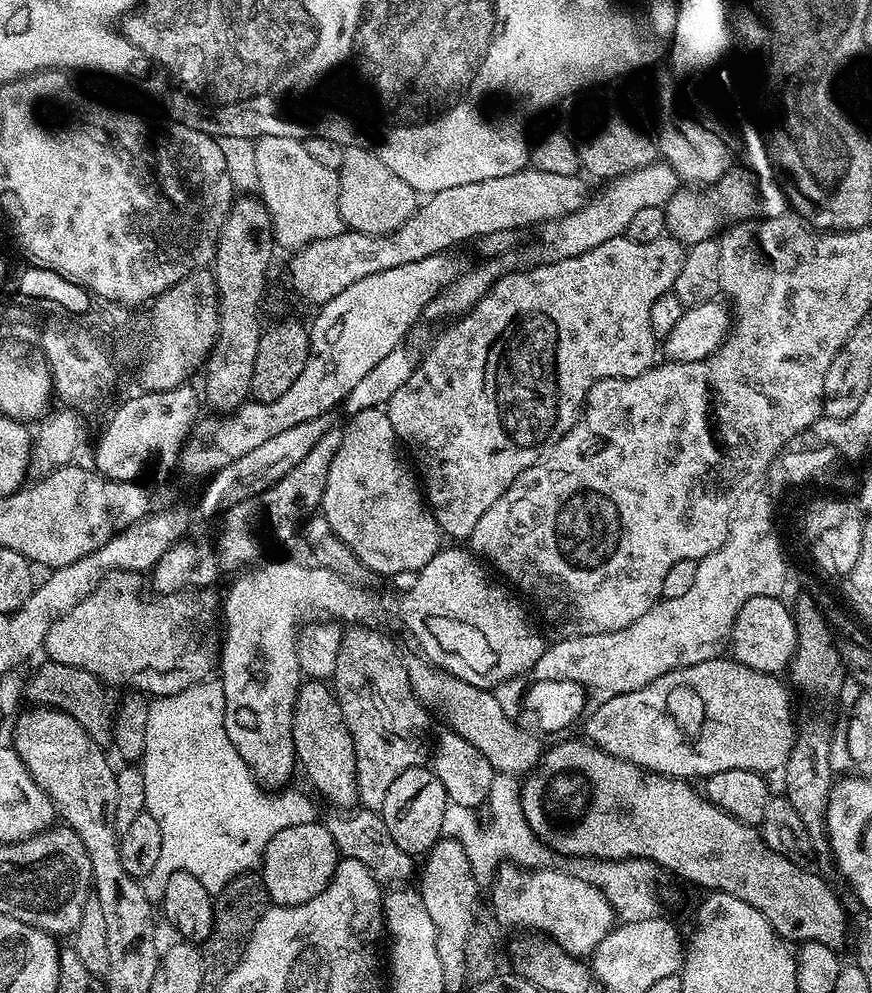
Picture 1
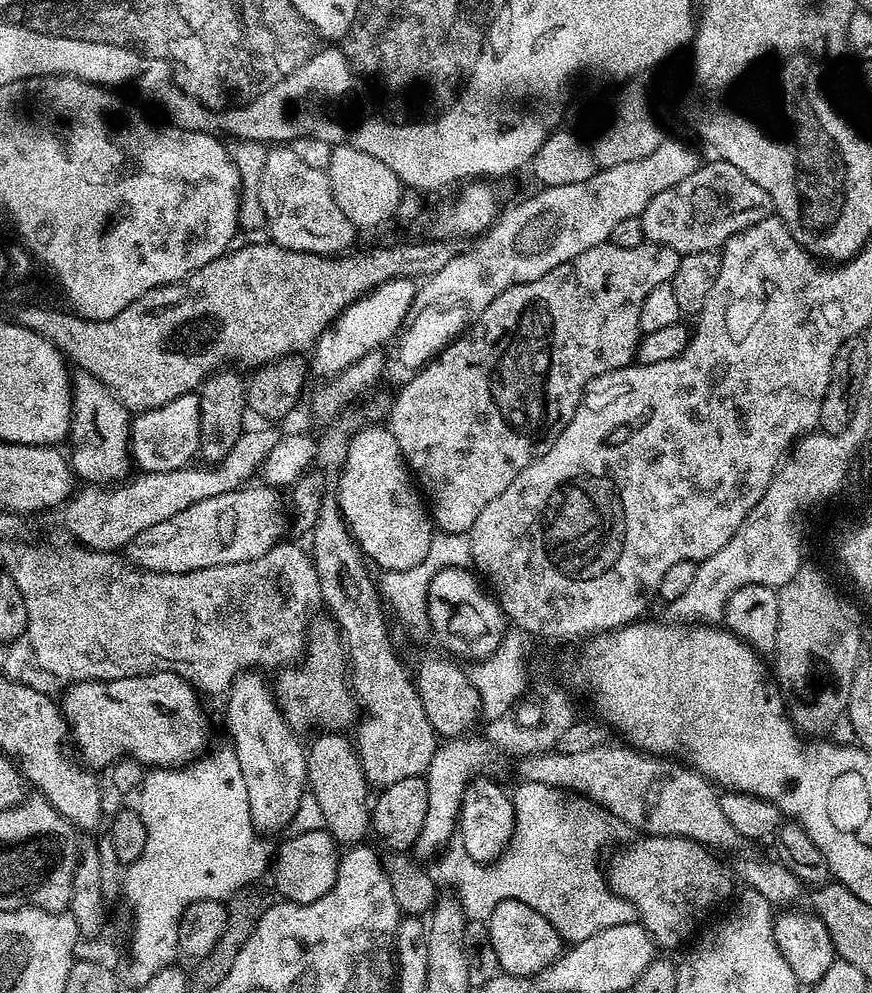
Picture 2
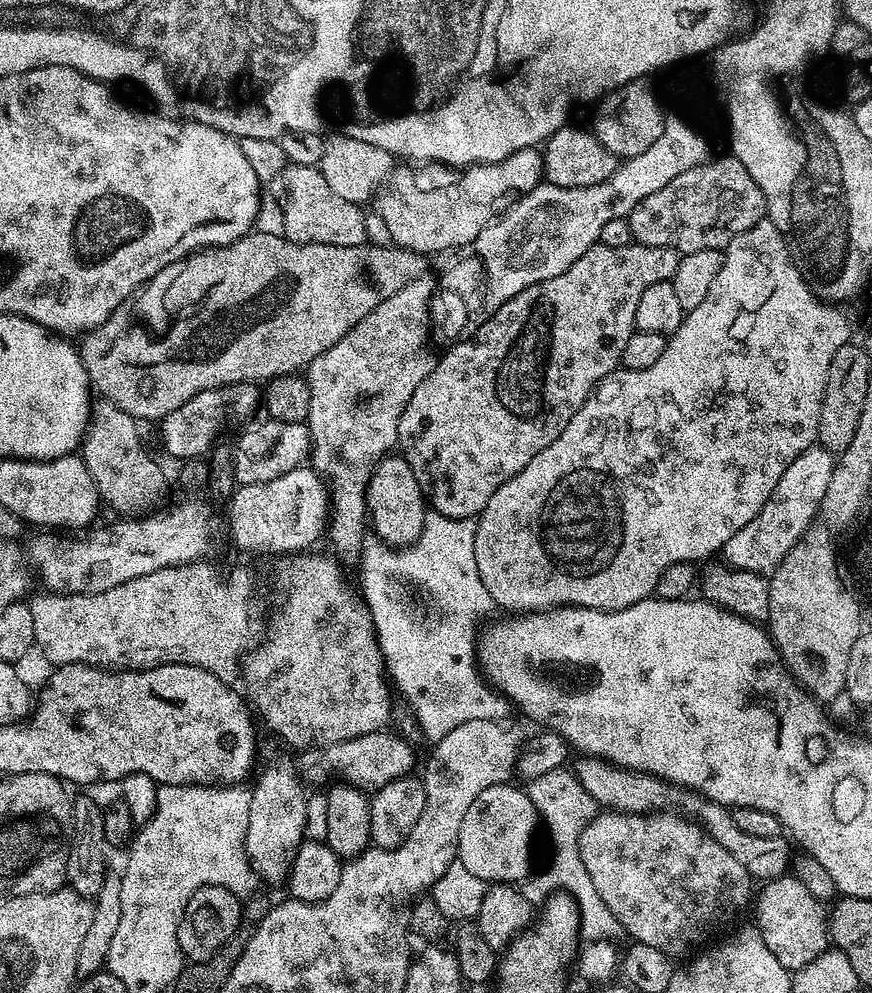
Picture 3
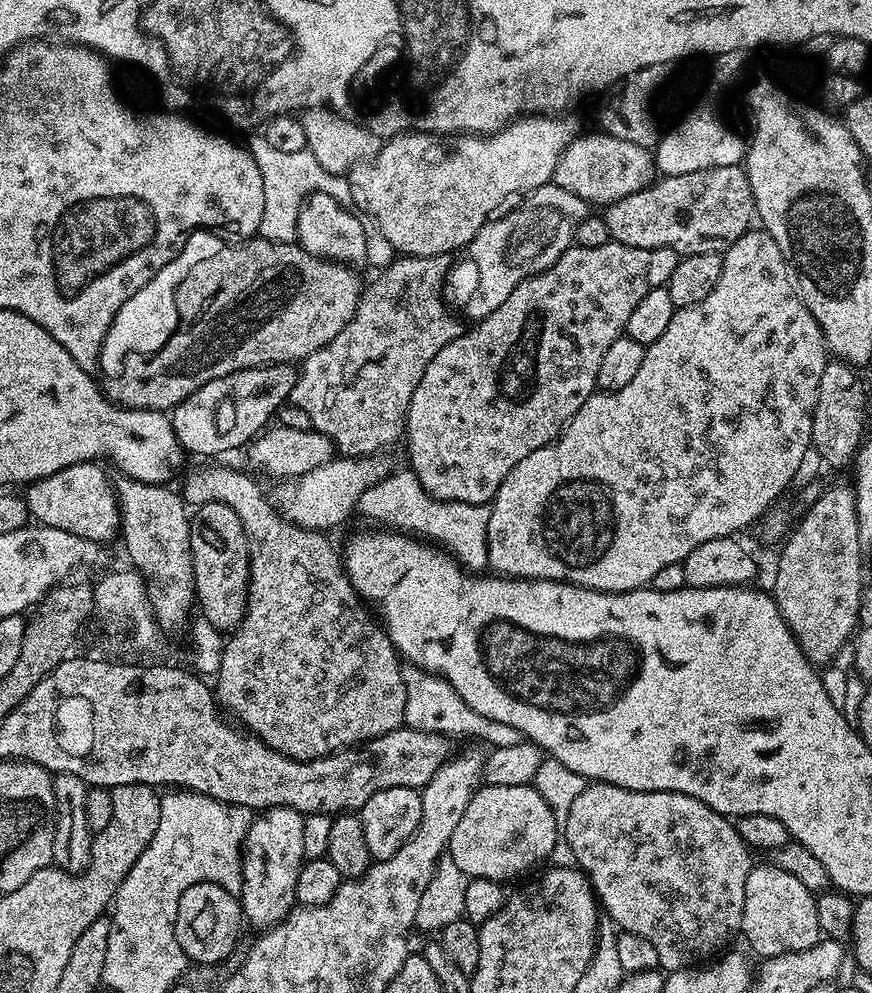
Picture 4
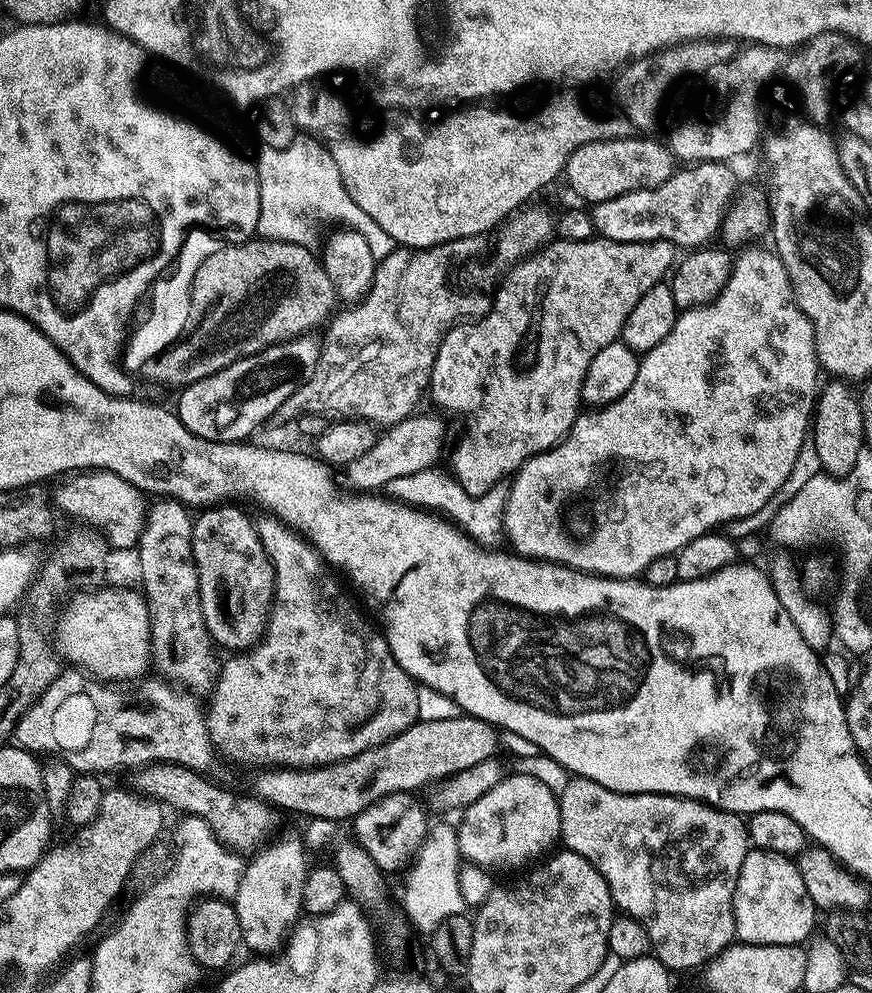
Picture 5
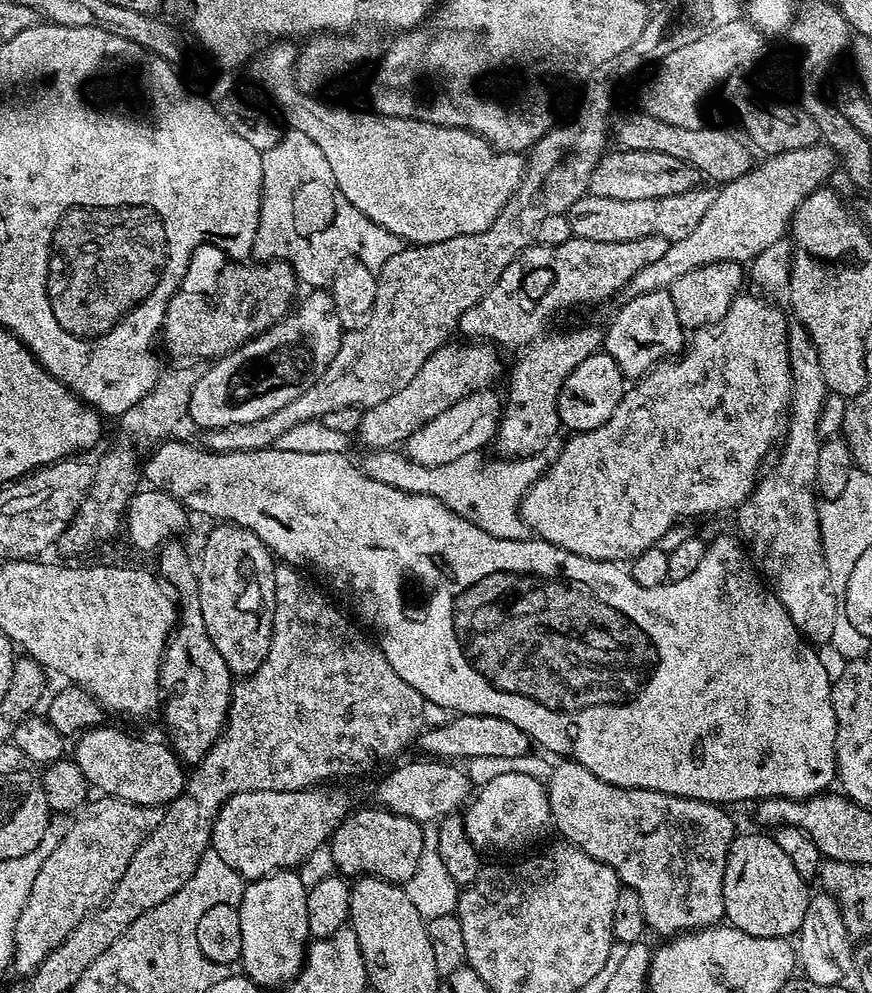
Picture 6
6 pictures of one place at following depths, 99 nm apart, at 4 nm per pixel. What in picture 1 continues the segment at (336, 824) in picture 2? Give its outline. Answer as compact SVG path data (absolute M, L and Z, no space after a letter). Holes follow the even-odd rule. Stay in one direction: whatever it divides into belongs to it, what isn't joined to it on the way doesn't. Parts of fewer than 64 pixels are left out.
M319 679L301 683L296 693L296 707L292 710L292 741L299 767L302 772L304 768L317 794L336 810L355 809L360 795L356 789L354 742L342 718L336 693L327 683Z

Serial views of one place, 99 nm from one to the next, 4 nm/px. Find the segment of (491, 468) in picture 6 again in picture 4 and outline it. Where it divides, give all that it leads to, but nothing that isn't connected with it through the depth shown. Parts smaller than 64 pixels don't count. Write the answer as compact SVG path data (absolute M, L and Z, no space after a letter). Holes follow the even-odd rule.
M410 470L393 471L388 475L379 486L372 489L370 498L360 501L358 512L368 520L377 520L380 523L377 525L415 534L443 546L469 573L478 574L488 568L488 523L491 507L488 504L435 500Z

